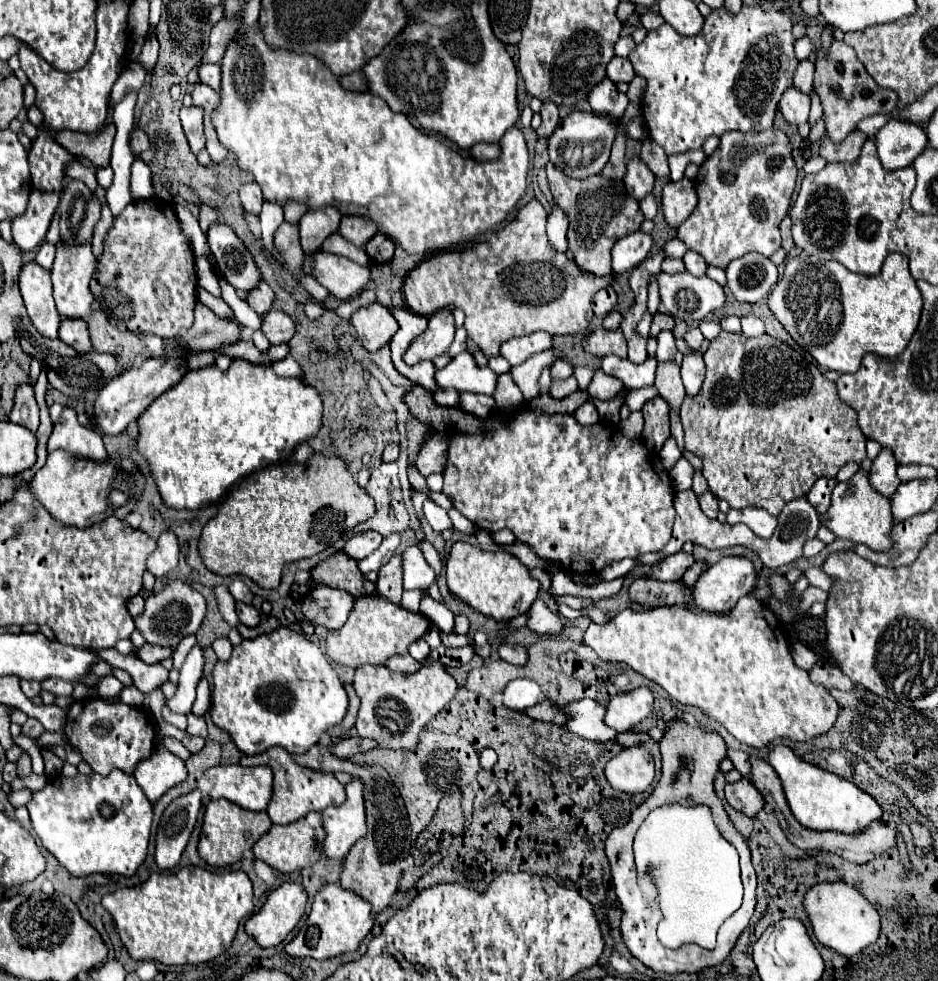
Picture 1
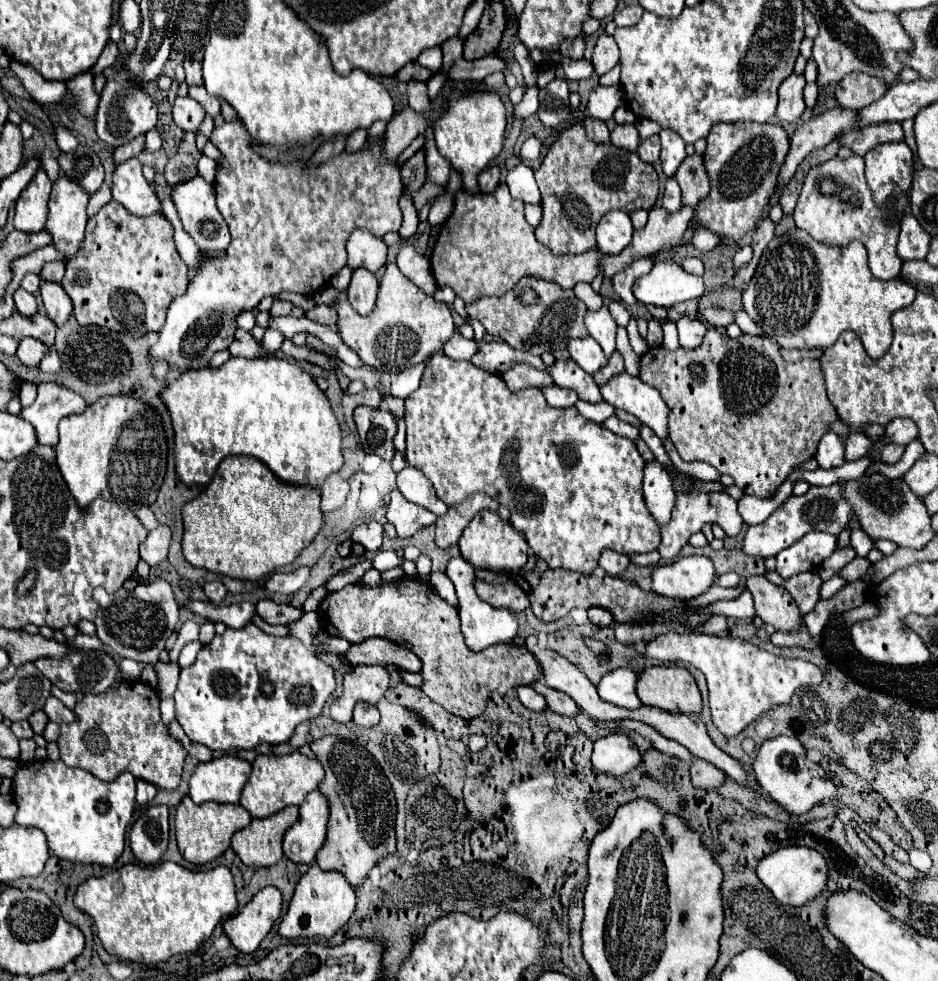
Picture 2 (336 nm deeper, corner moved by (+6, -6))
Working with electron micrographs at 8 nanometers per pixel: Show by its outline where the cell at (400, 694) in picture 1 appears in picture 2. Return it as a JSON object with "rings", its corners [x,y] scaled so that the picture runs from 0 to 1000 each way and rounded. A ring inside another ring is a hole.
{"rings":[[[380,678],[367,686],[367,704],[354,717],[352,729],[360,737],[373,737],[375,725],[382,715],[403,719],[416,704],[416,684],[407,678]]]}

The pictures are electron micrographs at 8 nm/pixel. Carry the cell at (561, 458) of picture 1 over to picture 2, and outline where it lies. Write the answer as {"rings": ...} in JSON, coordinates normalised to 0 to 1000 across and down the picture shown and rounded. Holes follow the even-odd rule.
{"rings":[[[465,360],[454,370],[454,378],[452,378],[448,394],[433,407],[431,427],[433,427],[433,433],[435,433],[435,445],[433,445],[435,470],[441,472],[461,490],[461,494],[465,498],[465,505],[478,517],[484,517],[484,515],[497,511],[505,503],[518,503],[518,505],[522,505],[527,511],[531,511],[533,515],[537,515],[537,517],[544,519],[544,523],[546,523],[546,537],[561,547],[561,554],[565,556],[565,560],[576,570],[580,570],[586,580],[606,580],[606,582],[614,582],[614,584],[627,588],[638,578],[638,570],[640,570],[642,562],[646,562],[646,560],[652,560],[652,562],[659,562],[659,564],[665,564],[665,566],[693,564],[693,562],[701,560],[701,556],[704,556],[704,539],[699,537],[699,531],[695,529],[695,525],[691,525],[687,507],[682,505],[684,486],[687,486],[687,468],[678,460],[678,454],[674,450],[665,448],[665,445],[655,443],[644,433],[625,429],[614,419],[614,415],[588,417],[582,411],[580,403],[576,399],[571,399],[571,397],[563,397],[563,399],[554,399],[554,401],[544,401],[542,394],[539,394],[539,390],[537,390],[537,386],[533,382],[525,382],[520,378],[512,378],[501,368],[484,368],[484,366],[475,364],[473,360]]]}

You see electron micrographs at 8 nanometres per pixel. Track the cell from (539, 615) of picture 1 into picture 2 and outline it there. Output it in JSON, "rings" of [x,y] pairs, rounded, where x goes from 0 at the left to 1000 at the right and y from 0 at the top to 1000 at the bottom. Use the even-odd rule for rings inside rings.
{"rings":[[[507,592],[507,602],[510,602],[512,611],[516,611],[518,615],[522,615],[529,621],[544,621],[548,625],[565,621],[563,604],[554,596],[548,596],[548,594],[520,596],[514,592]]]}

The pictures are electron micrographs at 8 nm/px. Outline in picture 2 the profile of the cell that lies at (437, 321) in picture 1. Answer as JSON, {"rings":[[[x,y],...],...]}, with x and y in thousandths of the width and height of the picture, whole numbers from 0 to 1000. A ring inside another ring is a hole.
{"rings":[[[422,268],[412,270],[409,284],[405,286],[401,317],[397,317],[397,321],[392,323],[380,321],[380,317],[371,313],[369,299],[362,299],[352,291],[343,293],[335,301],[335,307],[337,311],[354,311],[356,307],[360,307],[360,337],[365,348],[373,356],[377,356],[390,372],[403,378],[424,380],[431,374],[452,370],[458,362],[467,360],[486,337],[480,313],[450,299],[437,284],[429,280]]]}

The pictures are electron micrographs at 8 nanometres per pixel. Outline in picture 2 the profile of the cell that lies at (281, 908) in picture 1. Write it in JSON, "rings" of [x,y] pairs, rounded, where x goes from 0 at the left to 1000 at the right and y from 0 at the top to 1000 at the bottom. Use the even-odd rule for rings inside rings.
{"rings":[[[296,904],[277,906],[269,918],[249,935],[239,939],[239,951],[258,971],[271,971],[301,931],[301,910]]]}

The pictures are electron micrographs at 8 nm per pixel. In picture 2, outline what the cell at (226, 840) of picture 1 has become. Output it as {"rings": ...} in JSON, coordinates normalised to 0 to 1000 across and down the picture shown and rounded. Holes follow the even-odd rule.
{"rings":[[[198,812],[188,825],[188,857],[194,874],[203,880],[217,882],[239,872],[245,863],[245,855],[252,847],[264,843],[269,839],[269,831],[256,821],[237,821],[237,819],[217,819],[209,821],[203,812]]]}

